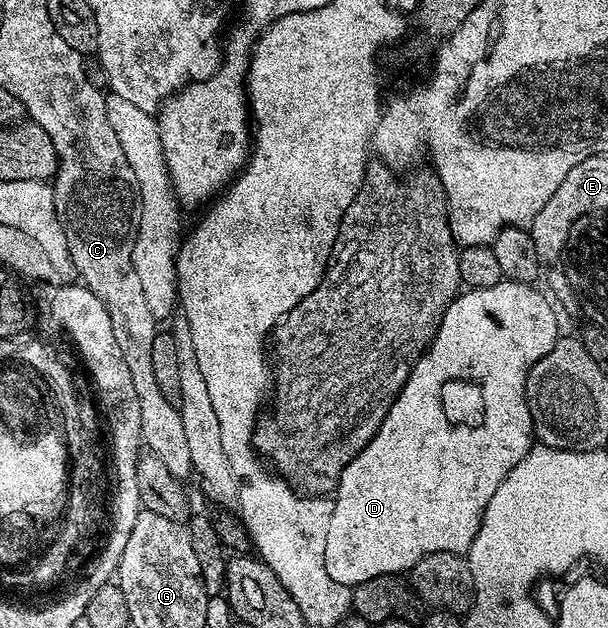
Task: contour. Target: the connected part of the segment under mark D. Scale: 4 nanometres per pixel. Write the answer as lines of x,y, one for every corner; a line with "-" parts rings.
502,281
486,289
473,287
457,295
455,301
446,309
442,325
438,325
438,333
433,337
428,350
412,367
402,393
398,393
394,405
390,405
390,413
386,413
378,433
370,441
370,445
366,445
366,449
362,449
362,453
358,453
358,457
354,457
354,461
350,461
350,465
344,467
340,484
336,486
334,498
331,500
330,529
326,533
326,573
330,573
334,581
338,581
344,587
353,588
379,575
411,572
412,566
430,553
467,556
470,545
474,545
474,537
482,525
486,505
490,505
490,497
494,497
498,485
506,481
510,469
514,469
514,465
518,465
518,461
522,461
522,457
526,457
526,453
534,446
532,418
526,397
528,374
533,365
542,361
542,357
546,357
550,349
554,349
561,334
560,327
556,324
555,309
548,304
547,297
542,292
535,291
536,289
530,283
511,281

